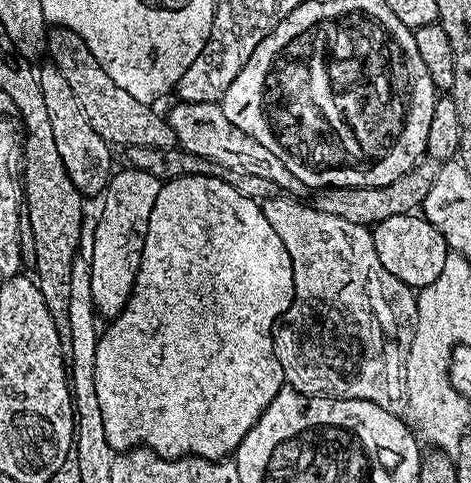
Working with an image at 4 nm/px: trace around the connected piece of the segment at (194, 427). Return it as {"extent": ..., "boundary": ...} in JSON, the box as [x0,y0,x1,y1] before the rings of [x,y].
{"extent":[96,175,294,461],"boundary":[[[188,175],[187,177],[178,177],[167,180],[160,187],[160,195],[156,195],[156,207],[152,207],[152,219],[148,219],[148,235],[144,243],[144,251],[140,259],[140,271],[134,280],[132,287],[132,295],[128,299],[128,303],[120,311],[120,315],[113,318],[109,322],[110,325],[105,326],[104,332],[99,336],[98,346],[96,347],[96,399],[100,399],[100,415],[104,415],[104,435],[108,438],[108,443],[116,451],[125,451],[127,449],[151,449],[152,452],[158,453],[161,457],[203,457],[209,461],[217,461],[219,459],[229,458],[231,455],[237,454],[240,443],[244,439],[244,435],[248,435],[248,431],[252,431],[254,424],[260,419],[260,415],[268,407],[268,403],[272,403],[272,399],[276,399],[278,392],[284,387],[282,379],[282,368],[274,354],[274,330],[282,316],[288,311],[288,307],[294,298],[294,272],[292,271],[292,259],[288,259],[288,251],[284,248],[284,243],[280,243],[280,235],[276,235],[276,231],[272,228],[272,223],[268,223],[268,219],[264,219],[264,211],[261,204],[242,195],[234,186],[230,186],[222,178],[209,177],[208,175]]]}

